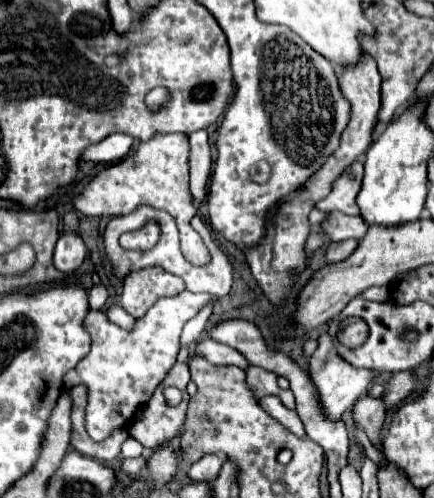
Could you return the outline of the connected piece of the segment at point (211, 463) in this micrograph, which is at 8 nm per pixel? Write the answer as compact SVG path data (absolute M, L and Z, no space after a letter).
M205 454L203 458L199 458L189 466L187 474L191 480L197 480L197 482L213 482L215 476L219 474L221 464L223 460L217 454Z

